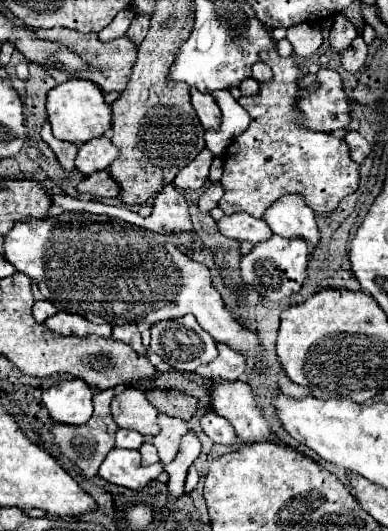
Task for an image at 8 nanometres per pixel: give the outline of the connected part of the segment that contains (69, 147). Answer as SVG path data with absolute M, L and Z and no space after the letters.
M45 121L43 127L41 127L41 137L43 137L43 141L51 147L51 151L57 155L61 167L63 167L65 171L75 171L73 161L75 161L75 155L77 155L77 145L75 145L75 143L65 143L65 141L55 139L47 121Z

